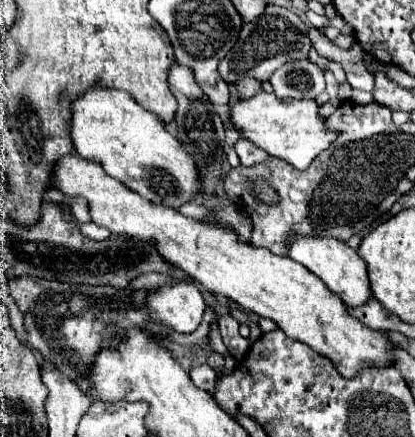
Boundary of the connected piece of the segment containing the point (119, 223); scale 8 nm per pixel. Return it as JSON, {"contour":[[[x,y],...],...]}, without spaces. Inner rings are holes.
{"contour":[[[66,155],[56,163],[54,185],[70,197],[74,197],[74,195],[86,197],[90,203],[92,221],[110,229],[112,233],[130,235],[130,237],[142,239],[142,241],[154,239],[156,249],[160,249],[162,257],[166,261],[170,261],[172,265],[180,267],[186,275],[194,277],[198,283],[202,283],[204,289],[222,293],[224,297],[236,301],[244,309],[254,311],[260,317],[272,319],[290,339],[302,341],[302,343],[310,345],[316,353],[328,357],[342,377],[346,377],[346,379],[354,377],[360,369],[366,369],[372,365],[376,365],[376,367],[394,365],[394,355],[392,355],[394,343],[388,339],[388,331],[374,331],[374,329],[366,327],[364,323],[360,323],[354,315],[348,313],[348,307],[342,303],[342,299],[334,291],[330,291],[318,277],[314,277],[314,273],[310,273],[304,265],[296,263],[294,259],[278,257],[278,255],[270,253],[268,249],[250,247],[248,243],[242,243],[234,231],[224,229],[218,223],[210,225],[210,223],[204,223],[198,219],[184,217],[176,209],[150,203],[144,197],[138,197],[138,193],[124,189],[124,185],[120,181],[114,181],[114,177],[110,177],[96,161],[86,161],[78,155]]]}

